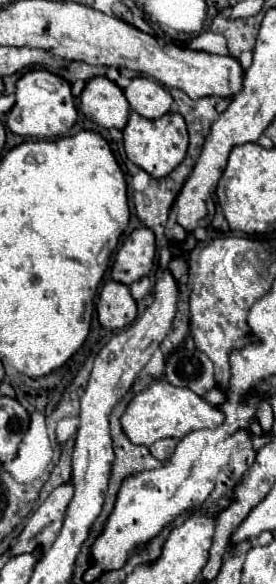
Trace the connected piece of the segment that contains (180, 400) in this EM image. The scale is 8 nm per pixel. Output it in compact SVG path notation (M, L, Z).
M166 380L152 382L148 388L134 394L134 398L130 400L128 408L120 418L124 434L132 444L138 444L138 446L150 446L156 440L168 438L168 436L182 438L188 432L200 430L200 428L218 428L222 422L224 422L224 414L218 408L206 404L190 388L176 388Z

